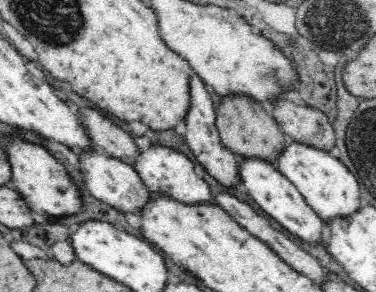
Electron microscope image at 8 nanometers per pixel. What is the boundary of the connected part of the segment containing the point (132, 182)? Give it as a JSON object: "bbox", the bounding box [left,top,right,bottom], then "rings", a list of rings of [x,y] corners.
{"bbox":[74,150,151,214],"rings":[[[88,150],[74,153],[74,159],[81,176],[84,178],[88,191],[98,200],[112,206],[118,212],[139,214],[139,211],[149,202],[151,191],[145,186],[132,164],[118,158],[106,156],[99,150]]]}

